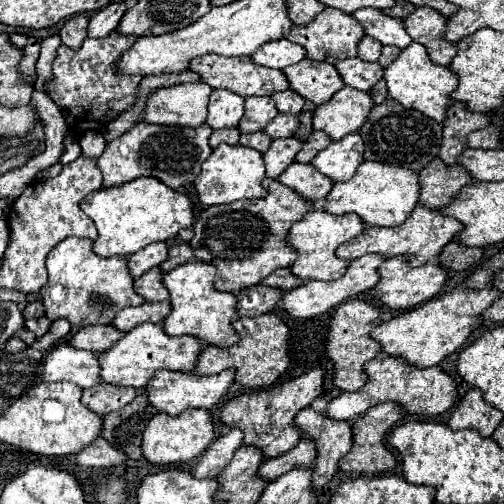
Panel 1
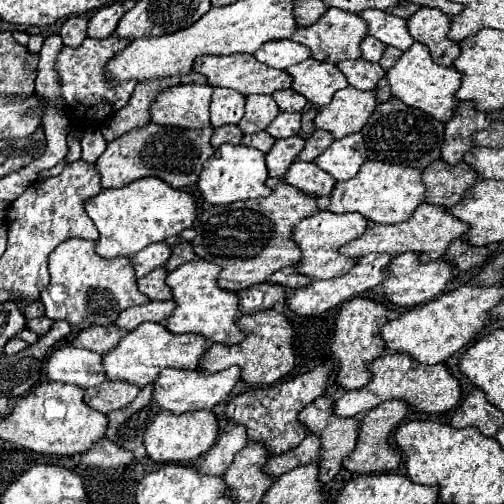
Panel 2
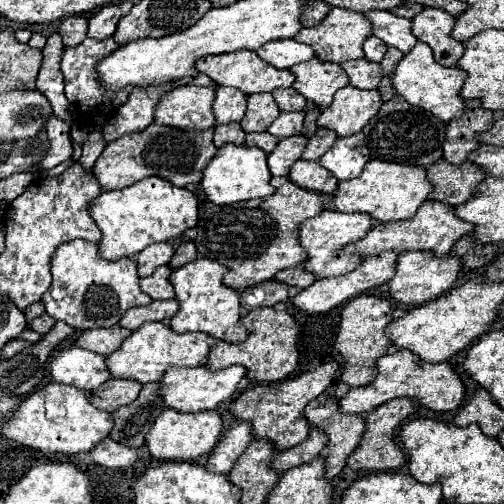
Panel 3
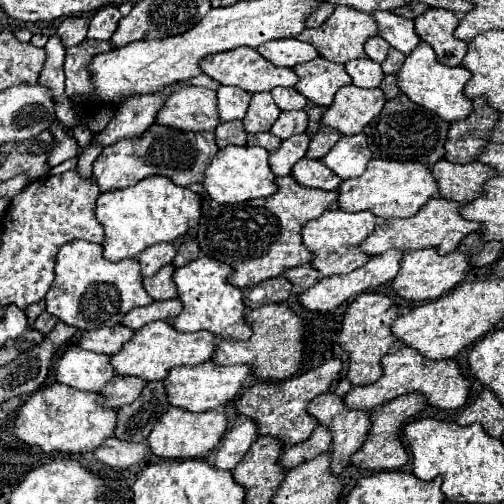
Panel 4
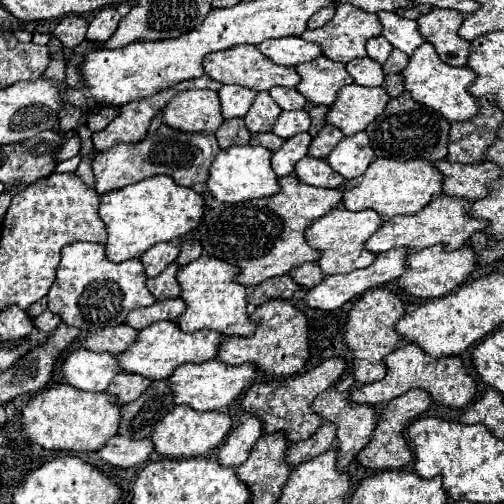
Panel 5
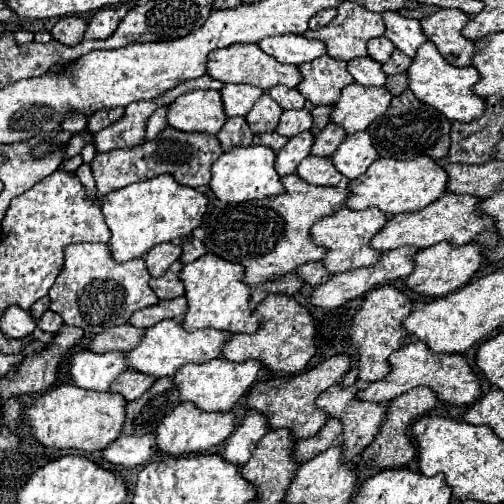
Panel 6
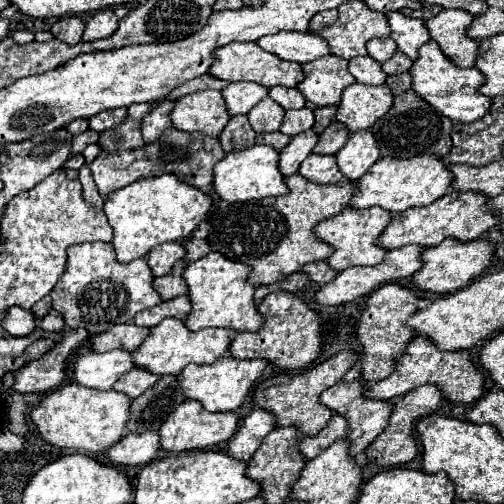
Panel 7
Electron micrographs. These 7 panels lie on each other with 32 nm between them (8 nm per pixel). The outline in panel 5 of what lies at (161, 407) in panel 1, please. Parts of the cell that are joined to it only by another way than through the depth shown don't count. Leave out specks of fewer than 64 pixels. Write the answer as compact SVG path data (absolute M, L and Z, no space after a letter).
M214 358L202 364L182 364L180 368L176 368L176 372L168 380L172 384L176 404L188 404L200 412L208 412L208 410L226 412L242 396L242 392L252 384L252 380L256 378L256 372L258 368L252 362L232 366Z

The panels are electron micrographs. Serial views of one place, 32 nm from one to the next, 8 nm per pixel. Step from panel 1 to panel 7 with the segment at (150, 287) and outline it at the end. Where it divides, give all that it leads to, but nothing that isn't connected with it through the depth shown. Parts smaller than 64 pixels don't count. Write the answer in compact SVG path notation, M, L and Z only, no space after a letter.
M180 260L180 262L174 264L174 268L172 268L170 274L160 276L160 278L154 280L154 288L156 288L156 292L158 292L164 300L172 300L172 298L178 298L178 296L188 294L186 280L182 278L184 268L186 268L186 260Z

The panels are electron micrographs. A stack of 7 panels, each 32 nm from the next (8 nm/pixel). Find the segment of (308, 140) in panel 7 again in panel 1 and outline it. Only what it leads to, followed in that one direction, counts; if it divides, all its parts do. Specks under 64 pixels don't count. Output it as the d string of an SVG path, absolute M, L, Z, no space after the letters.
M298 138L274 140L270 150L264 154L266 176L268 178L278 178L294 162L300 148L302 148L302 140L298 140Z

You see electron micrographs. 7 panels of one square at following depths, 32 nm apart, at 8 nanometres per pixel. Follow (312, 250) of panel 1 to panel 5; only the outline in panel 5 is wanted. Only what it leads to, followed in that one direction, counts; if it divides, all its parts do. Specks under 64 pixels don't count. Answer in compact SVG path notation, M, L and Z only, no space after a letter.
M336 208L328 216L312 222L306 230L306 240L312 248L320 250L320 268L324 274L346 274L356 268L364 268L376 260L376 254L366 250L366 240L382 226L382 216L376 210L352 212L346 208Z

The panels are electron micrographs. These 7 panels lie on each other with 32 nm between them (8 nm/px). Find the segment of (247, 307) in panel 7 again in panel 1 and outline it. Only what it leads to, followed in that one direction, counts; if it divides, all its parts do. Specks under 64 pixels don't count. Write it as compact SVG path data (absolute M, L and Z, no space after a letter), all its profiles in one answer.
M202 260L186 262L164 276L164 286L168 288L170 302L172 302L172 312L164 320L164 330L170 336L190 334L190 336L198 336L202 342L208 342L214 346L224 346L224 348L232 346L232 344L236 344L236 340L240 340L238 332L232 326L232 322L238 316L236 296L216 290L214 278L216 278L216 268Z

